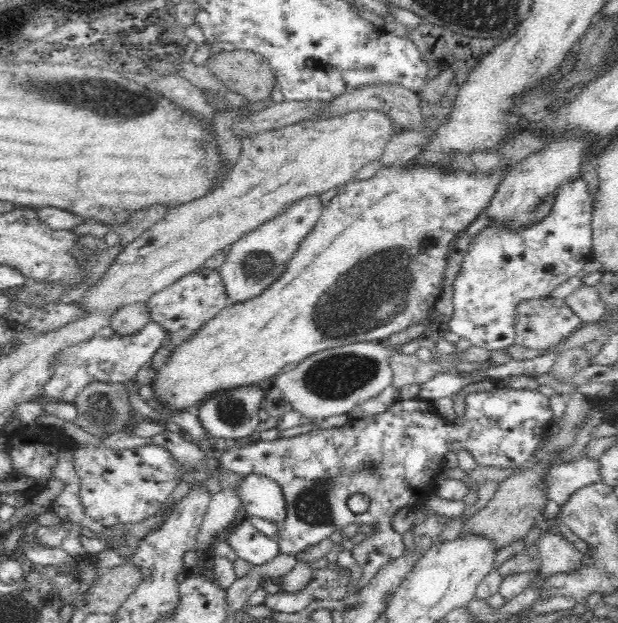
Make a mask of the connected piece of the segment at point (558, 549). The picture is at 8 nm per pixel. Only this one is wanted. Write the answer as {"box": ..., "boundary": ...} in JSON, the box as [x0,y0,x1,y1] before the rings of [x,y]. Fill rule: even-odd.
{"box":[537,533,582,577],"boundary":[[[542,533],[537,543],[541,555],[539,573],[544,577],[556,573],[570,573],[582,565],[582,553],[568,543],[563,535]]]}

